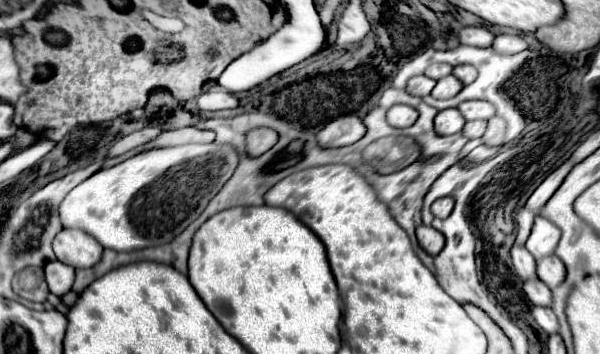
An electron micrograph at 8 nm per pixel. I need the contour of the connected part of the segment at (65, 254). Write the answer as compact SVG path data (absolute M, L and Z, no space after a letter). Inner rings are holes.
M63 228L53 240L53 252L59 262L75 268L91 268L101 260L103 246L83 230Z

